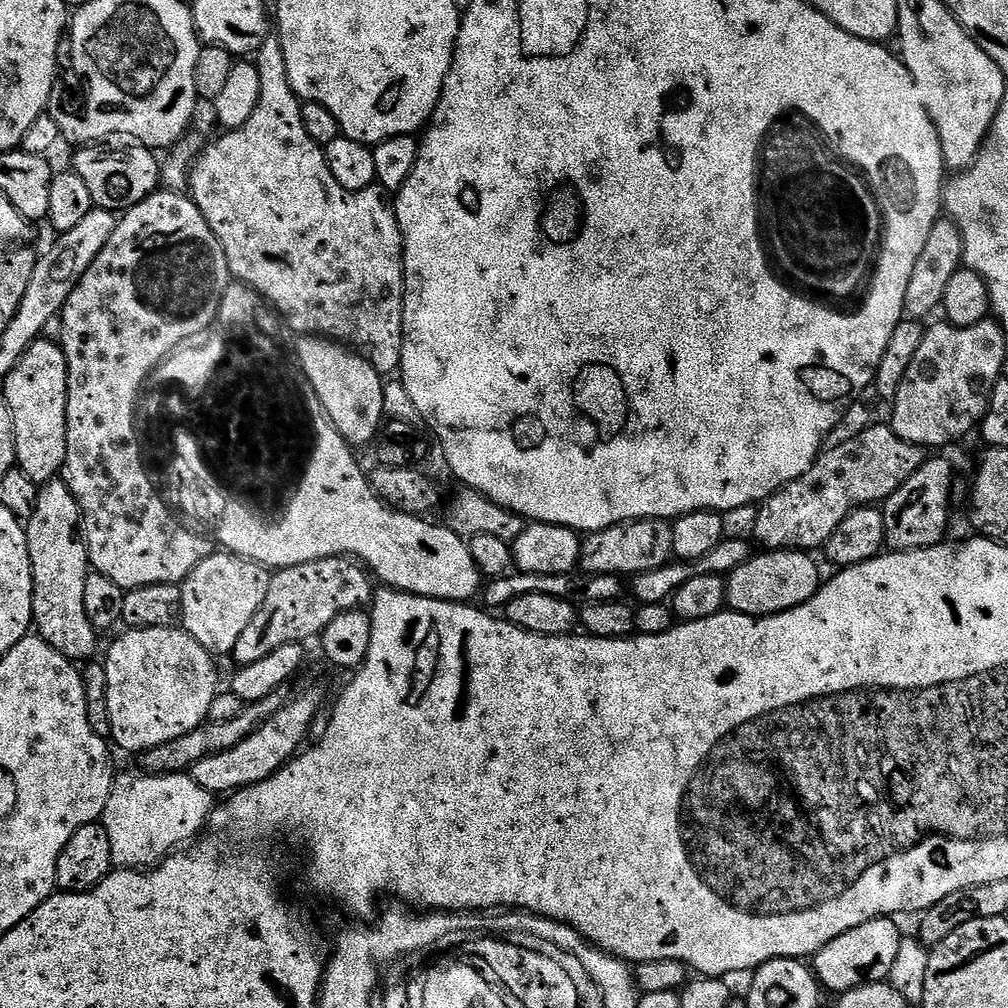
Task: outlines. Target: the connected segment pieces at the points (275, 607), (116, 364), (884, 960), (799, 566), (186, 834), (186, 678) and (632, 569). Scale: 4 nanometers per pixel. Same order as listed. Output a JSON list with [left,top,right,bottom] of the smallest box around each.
[[230,556,374,666],[58,190,230,588],[814,916,902,994],[726,550,820,616],[102,775,214,870],[102,627,218,754],[578,520,672,578]]

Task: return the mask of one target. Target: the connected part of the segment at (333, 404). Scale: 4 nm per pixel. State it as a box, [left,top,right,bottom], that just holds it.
[294,335,384,448]

